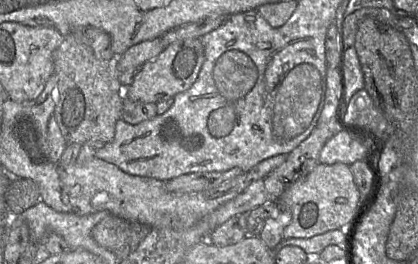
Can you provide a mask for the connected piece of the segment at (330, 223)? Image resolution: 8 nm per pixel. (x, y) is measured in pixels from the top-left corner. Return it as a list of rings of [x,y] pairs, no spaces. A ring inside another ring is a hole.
[[[342,162],[331,165],[320,163],[306,176],[292,183],[276,200],[277,204],[285,204],[292,212],[292,220],[284,228],[283,239],[311,238],[330,230],[343,230],[359,202],[360,193],[349,165]]]

